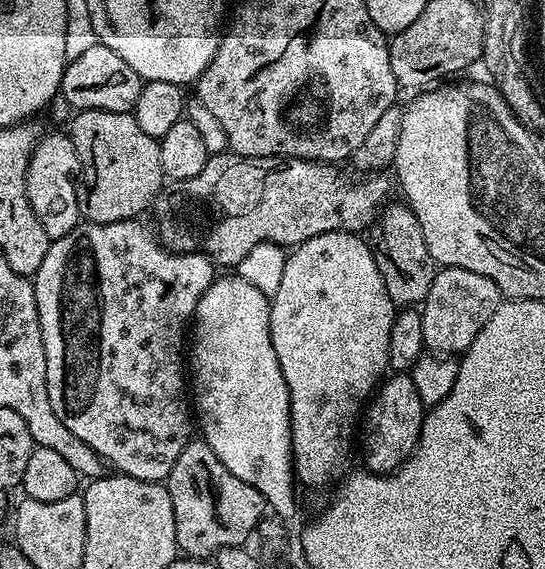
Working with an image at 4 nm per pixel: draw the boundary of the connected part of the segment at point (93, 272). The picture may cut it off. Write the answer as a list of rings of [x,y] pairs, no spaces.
[[[135,218],[111,224],[79,223],[77,228],[73,228],[59,240],[51,240],[48,254],[44,254],[44,262],[40,262],[40,270],[34,273],[32,283],[36,294],[40,330],[44,338],[48,399],[52,402],[52,410],[56,410],[56,418],[60,418],[60,422],[64,422],[64,426],[68,426],[68,430],[72,430],[76,438],[80,438],[88,446],[97,448],[98,455],[109,463],[111,460],[114,464],[126,464],[130,456],[134,456],[138,464],[154,464],[153,479],[162,482],[170,475],[172,466],[176,466],[180,450],[184,450],[184,446],[192,439],[192,404],[188,399],[188,372],[187,369],[186,372],[182,369],[182,343],[185,340],[187,343],[188,325],[204,290],[208,290],[208,286],[216,278],[216,265],[209,256],[203,256],[201,252],[179,252],[163,246],[156,239],[155,233],[154,236],[150,233],[151,225],[141,224],[142,222],[141,219]]]

